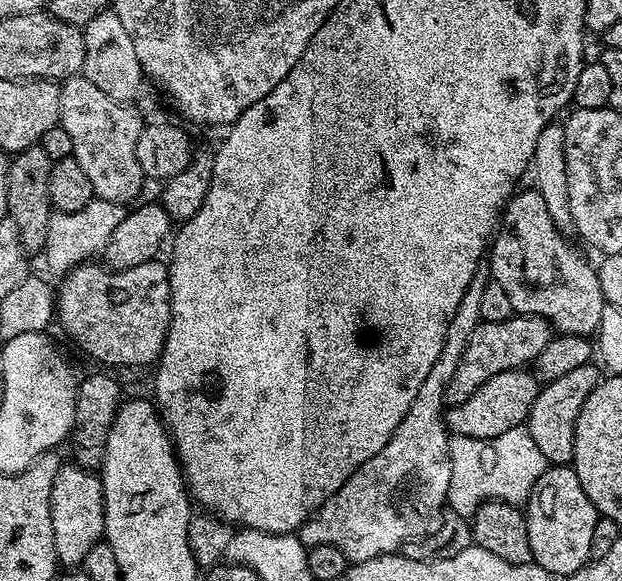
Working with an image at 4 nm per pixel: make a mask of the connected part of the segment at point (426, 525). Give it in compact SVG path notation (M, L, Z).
M488 266L478 267L455 317L451 317L451 325L447 325L443 349L439 349L435 365L431 365L423 385L419 385L419 393L415 393L415 401L411 401L391 441L387 441L375 457L359 465L343 486L299 528L299 538L306 548L324 543L335 545L350 564L362 563L377 555L400 552L404 543L409 545L432 535L441 524L451 485L451 436L445 425L445 390L451 385L451 377L455 377L455 369L459 369L459 361L463 361L463 353L467 353L471 333L483 322L479 300L490 281Z

